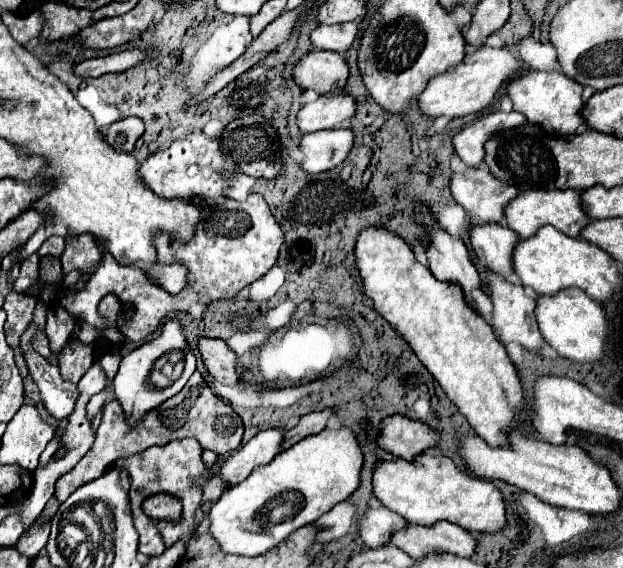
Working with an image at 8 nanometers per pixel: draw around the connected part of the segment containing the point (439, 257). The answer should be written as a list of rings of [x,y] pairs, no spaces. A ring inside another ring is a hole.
[[[416,205],[416,217],[432,227],[432,235],[430,235],[432,243],[426,251],[428,261],[430,261],[430,271],[434,273],[438,281],[460,285],[464,299],[468,301],[468,305],[472,305],[472,309],[476,309],[472,291],[480,289],[482,283],[480,283],[480,275],[474,263],[470,261],[468,249],[464,247],[462,241],[450,237],[444,229],[440,229],[438,223],[432,221],[424,205]]]

